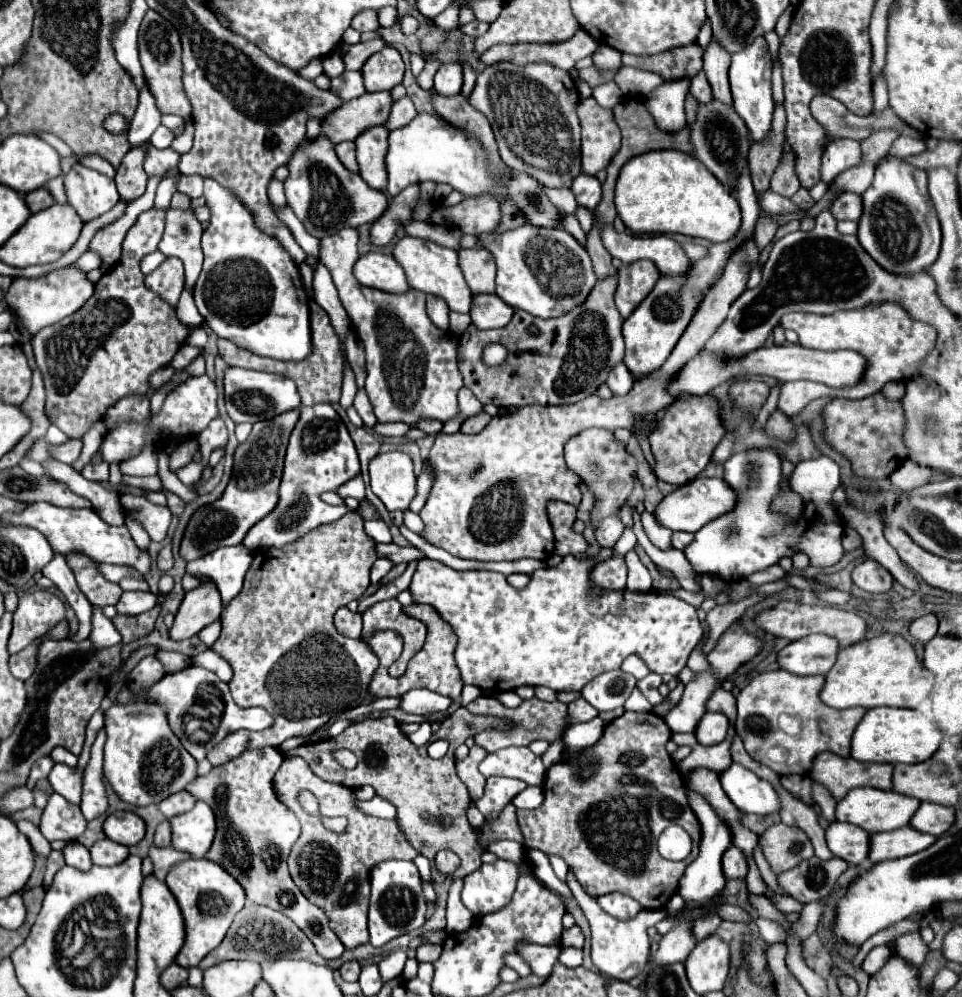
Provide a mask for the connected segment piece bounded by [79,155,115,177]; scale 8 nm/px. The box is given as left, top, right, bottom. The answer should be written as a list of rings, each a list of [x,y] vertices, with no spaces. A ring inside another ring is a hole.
[[[85,155],[85,157],[79,157],[79,161],[85,165],[85,167],[91,167],[91,169],[97,169],[101,173],[105,173],[107,177],[115,177],[115,169],[111,167],[111,163],[107,163],[103,157],[99,155]]]

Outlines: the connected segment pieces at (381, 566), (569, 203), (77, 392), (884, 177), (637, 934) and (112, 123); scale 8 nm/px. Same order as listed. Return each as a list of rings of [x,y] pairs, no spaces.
[[[377,559],[375,563],[373,563],[373,569],[371,569],[371,583],[379,583],[389,571],[391,571],[391,567],[393,567],[393,561],[389,561],[389,559]]]
[[[543,186],[550,201],[565,213],[574,214],[577,208],[577,201],[570,189],[553,189]]]
[[[149,209],[139,215],[123,241],[121,261],[95,285],[93,297],[69,319],[41,329],[31,339],[33,355],[47,389],[45,409],[53,425],[69,438],[81,439],[105,409],[125,395],[147,393],[149,375],[171,363],[193,327],[181,323],[175,309],[145,287],[139,269],[141,255],[155,251],[161,241],[165,211]]]
[[[887,155],[875,169],[871,187],[861,195],[863,213],[859,219],[857,239],[863,249],[891,273],[919,273],[925,271],[939,255],[941,227],[927,191],[927,173],[905,159]]]
[[[567,871],[567,885],[569,889],[573,891],[579,907],[583,909],[589,925],[591,925],[591,933],[593,933],[593,939],[591,939],[591,957],[593,957],[593,963],[595,967],[607,975],[607,977],[613,977],[613,979],[621,979],[621,981],[629,981],[633,977],[637,977],[645,965],[647,965],[647,959],[649,959],[649,949],[651,949],[651,939],[647,935],[647,929],[651,925],[655,925],[657,921],[665,919],[667,917],[667,909],[645,909],[641,911],[637,917],[633,919],[627,919],[627,921],[619,921],[611,915],[607,915],[599,903],[595,903],[583,889],[581,885],[577,883],[575,875],[571,871]]]
[[[109,115],[103,123],[105,123],[107,131],[109,131],[109,133],[113,131],[115,135],[121,135],[121,131],[127,127],[127,121],[125,121],[123,115]]]

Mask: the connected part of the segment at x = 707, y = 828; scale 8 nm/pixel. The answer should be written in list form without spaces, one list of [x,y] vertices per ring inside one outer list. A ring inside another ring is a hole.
[[[687,785],[687,799],[689,799],[689,805],[691,805],[691,809],[693,809],[693,813],[697,815],[697,821],[699,821],[699,825],[701,825],[701,841],[699,841],[699,857],[685,869],[685,873],[683,873],[681,881],[679,881],[679,891],[677,891],[677,893],[679,893],[687,903],[689,903],[689,901],[697,901],[697,903],[705,905],[705,903],[709,903],[715,895],[719,895],[721,889],[725,887],[725,881],[727,881],[727,879],[725,879],[723,869],[721,869],[721,857],[723,857],[723,853],[731,847],[731,843],[733,843],[733,833],[731,833],[729,825],[727,825],[723,819],[719,819],[717,813],[713,813],[715,809],[709,805],[709,801],[707,801],[701,793],[689,789],[689,785]]]

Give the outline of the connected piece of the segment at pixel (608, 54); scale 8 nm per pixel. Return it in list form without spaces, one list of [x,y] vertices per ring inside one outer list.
[[[601,45],[595,53],[593,53],[593,61],[599,69],[619,69],[621,67],[621,53],[613,47]]]

